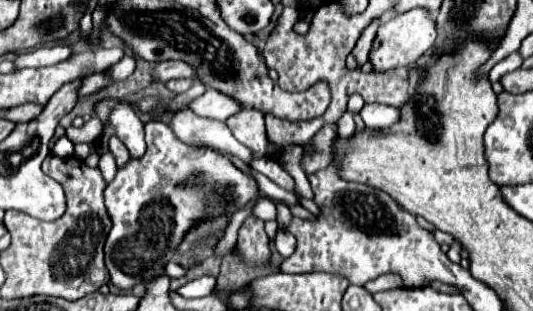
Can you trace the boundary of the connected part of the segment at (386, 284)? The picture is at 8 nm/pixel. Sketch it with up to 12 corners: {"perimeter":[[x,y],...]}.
{"perimeter":[[395,274],[367,282],[363,288],[375,294],[379,290],[391,290],[403,286]]}

